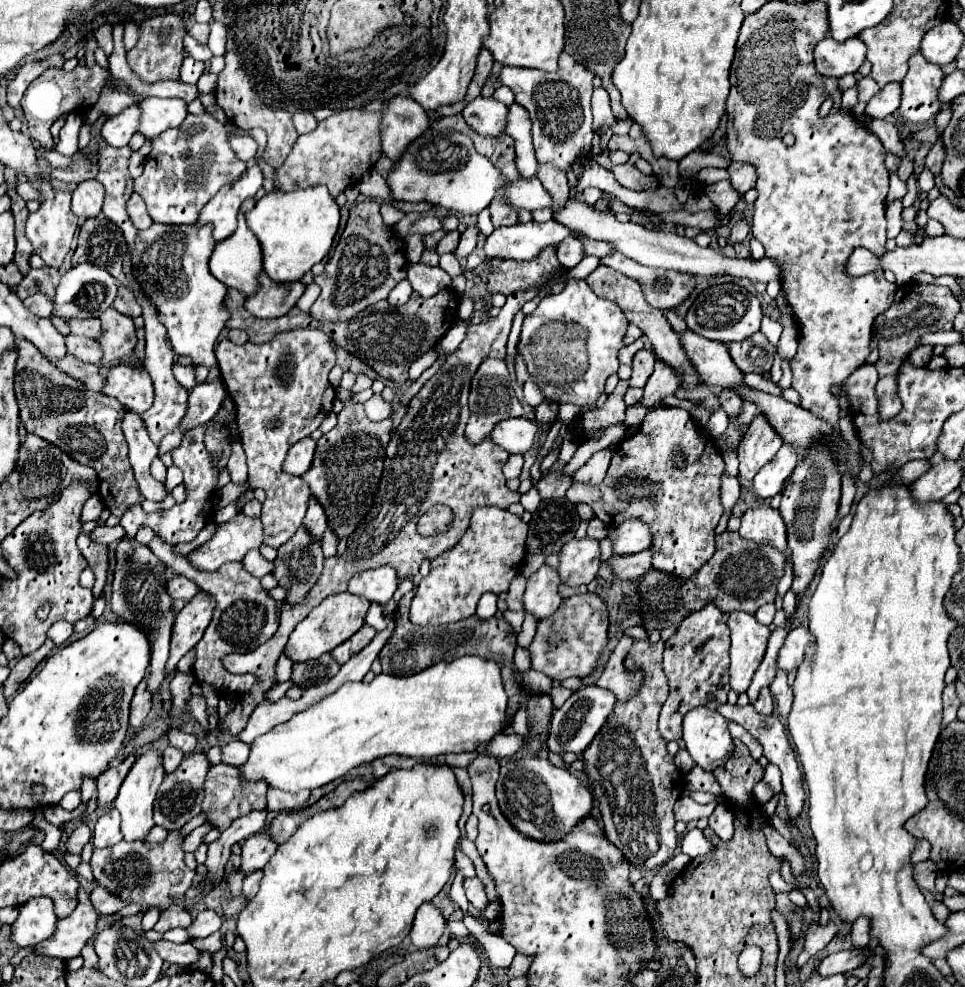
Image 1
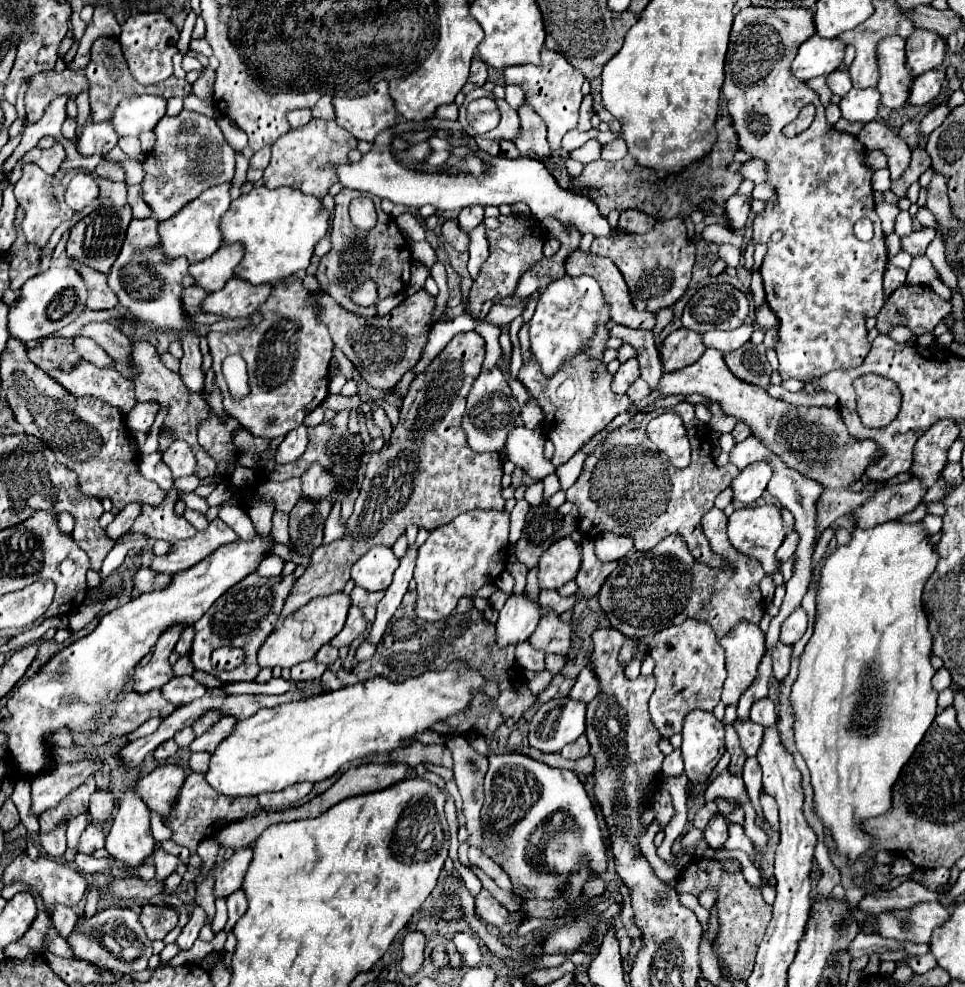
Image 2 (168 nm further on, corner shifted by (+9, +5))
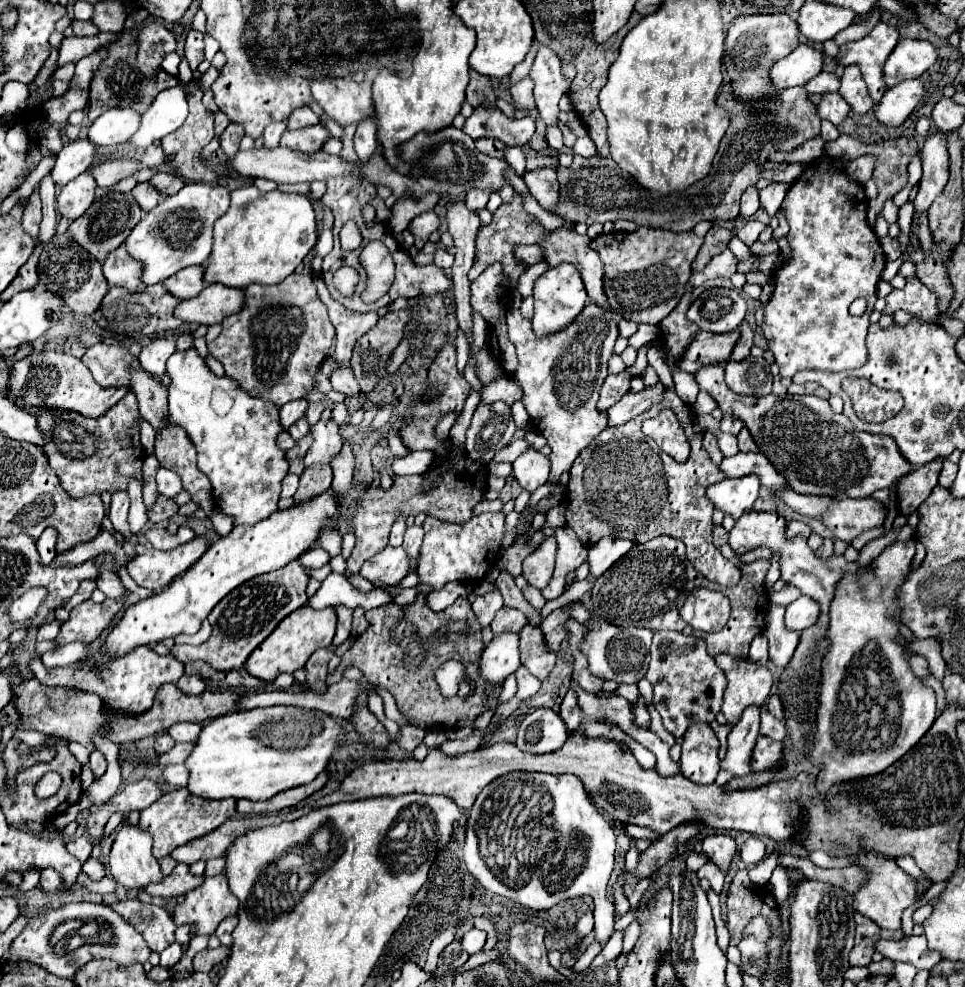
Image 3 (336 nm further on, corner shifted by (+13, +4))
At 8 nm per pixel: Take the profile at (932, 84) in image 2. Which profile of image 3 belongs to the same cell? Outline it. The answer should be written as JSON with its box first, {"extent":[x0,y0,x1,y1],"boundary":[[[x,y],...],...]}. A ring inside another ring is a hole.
{"extent":[875,80,925,126],"boundary":[[[905,80],[887,90],[883,102],[875,106],[875,116],[887,126],[901,126],[923,96],[925,84],[921,80]]]}

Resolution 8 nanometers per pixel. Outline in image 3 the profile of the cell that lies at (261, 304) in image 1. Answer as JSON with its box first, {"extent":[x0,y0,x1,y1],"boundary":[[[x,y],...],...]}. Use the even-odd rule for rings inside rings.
{"extent":[175,284,245,326],"boundary":[[[209,284],[195,298],[183,300],[175,308],[175,316],[183,322],[197,322],[205,326],[219,324],[223,318],[237,314],[245,304],[245,292],[241,288],[229,288],[223,284]]]}

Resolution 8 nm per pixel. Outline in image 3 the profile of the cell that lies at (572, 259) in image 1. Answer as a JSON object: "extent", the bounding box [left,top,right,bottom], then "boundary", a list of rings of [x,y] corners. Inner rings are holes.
{"extent":[515,244,545,264],"boundary":[[[531,244],[531,246],[523,246],[523,248],[519,248],[519,250],[515,250],[515,256],[519,258],[519,260],[523,260],[525,264],[537,264],[537,262],[541,262],[541,260],[545,260],[545,256],[543,256],[543,248],[539,246],[539,244]]]}

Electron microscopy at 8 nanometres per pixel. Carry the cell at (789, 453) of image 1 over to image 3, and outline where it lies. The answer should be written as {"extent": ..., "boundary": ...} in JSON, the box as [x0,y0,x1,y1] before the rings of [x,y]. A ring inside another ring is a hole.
{"extent":[707,474,761,518],"boundary":[[[755,474],[741,478],[725,478],[723,482],[717,482],[707,490],[707,498],[725,514],[739,518],[743,512],[751,510],[753,502],[757,500],[759,488],[761,482]]]}

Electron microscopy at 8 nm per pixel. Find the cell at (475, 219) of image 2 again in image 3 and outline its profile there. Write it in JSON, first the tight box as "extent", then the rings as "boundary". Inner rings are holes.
{"extent":[465,190,489,212],"boundary":[[[471,190],[471,194],[465,196],[465,206],[471,212],[479,212],[479,210],[483,210],[487,206],[487,200],[489,200],[489,194],[487,192]]]}

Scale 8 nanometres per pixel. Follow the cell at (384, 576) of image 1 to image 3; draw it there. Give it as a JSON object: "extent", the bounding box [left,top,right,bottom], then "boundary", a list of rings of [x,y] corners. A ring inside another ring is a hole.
{"extent":[359,546,407,584],"boundary":[[[385,546],[375,556],[371,556],[359,570],[359,574],[371,582],[383,582],[383,584],[397,584],[403,576],[407,576],[407,554],[405,550]]]}

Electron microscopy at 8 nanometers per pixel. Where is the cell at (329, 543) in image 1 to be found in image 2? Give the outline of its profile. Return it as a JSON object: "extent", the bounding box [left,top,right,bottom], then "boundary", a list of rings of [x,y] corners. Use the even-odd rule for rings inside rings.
{"extent":[325,503,347,543],"boundary":[[[335,503],[327,521],[325,521],[325,543],[333,543],[347,535],[347,525],[341,521],[341,505]]]}

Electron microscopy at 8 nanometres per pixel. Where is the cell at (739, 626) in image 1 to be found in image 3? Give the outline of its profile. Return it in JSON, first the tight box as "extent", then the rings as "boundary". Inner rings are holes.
{"extent":[715,654,773,724],"boundary":[[[717,654],[715,662],[727,676],[721,712],[725,714],[729,724],[735,724],[743,708],[751,704],[761,706],[767,700],[773,686],[773,674],[767,666],[749,658]]]}

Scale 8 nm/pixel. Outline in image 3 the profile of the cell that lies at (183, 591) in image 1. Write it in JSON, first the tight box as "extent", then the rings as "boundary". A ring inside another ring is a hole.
{"extent":[97,570,127,600],"boundary":[[[105,570],[103,574],[99,574],[97,588],[111,600],[121,600],[127,594],[127,588],[121,582],[121,578],[117,578],[111,570]]]}

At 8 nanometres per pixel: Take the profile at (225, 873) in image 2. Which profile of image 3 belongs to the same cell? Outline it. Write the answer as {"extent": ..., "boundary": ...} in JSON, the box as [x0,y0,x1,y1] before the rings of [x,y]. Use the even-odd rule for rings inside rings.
{"extent":[175,876,237,934],"boundary":[[[205,876],[203,884],[185,894],[185,900],[175,908],[175,924],[193,924],[197,934],[213,934],[219,922],[237,914],[237,898],[231,894],[227,876]]]}

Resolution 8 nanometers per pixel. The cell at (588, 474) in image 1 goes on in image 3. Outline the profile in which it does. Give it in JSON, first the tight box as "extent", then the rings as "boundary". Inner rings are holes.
{"extent":[545,506,565,528],"boundary":[[[563,506],[551,508],[551,510],[545,514],[545,524],[551,526],[551,528],[565,526],[565,510],[563,510]]]}

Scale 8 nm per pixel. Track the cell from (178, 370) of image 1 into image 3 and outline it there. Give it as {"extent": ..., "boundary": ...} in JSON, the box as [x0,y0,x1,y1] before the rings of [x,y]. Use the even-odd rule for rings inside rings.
{"extent":[139,338,175,376],"boundary":[[[159,338],[141,350],[139,362],[143,362],[143,368],[147,372],[151,372],[153,376],[163,376],[167,372],[165,362],[173,352],[175,352],[175,340],[173,338]]]}

